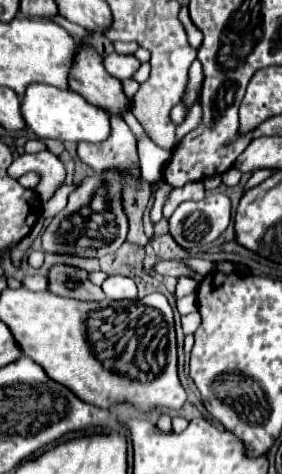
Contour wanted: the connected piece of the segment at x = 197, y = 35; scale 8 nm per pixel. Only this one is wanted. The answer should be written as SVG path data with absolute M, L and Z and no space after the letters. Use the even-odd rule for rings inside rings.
M192 21L184 23L184 27L186 27L186 33L188 33L188 41L190 41L190 45L192 45L194 49L198 49L200 43L202 43L202 33L200 33L200 29L198 29Z

